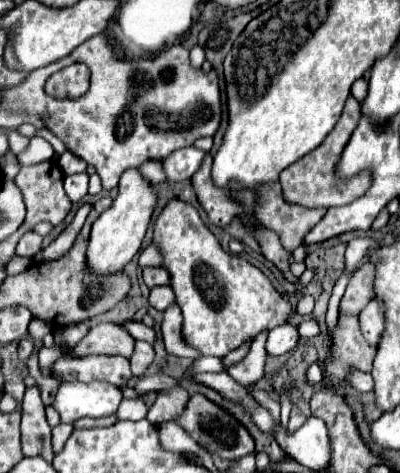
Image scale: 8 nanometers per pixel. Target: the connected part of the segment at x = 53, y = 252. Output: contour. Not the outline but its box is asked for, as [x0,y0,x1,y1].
[34,202,92,262]

